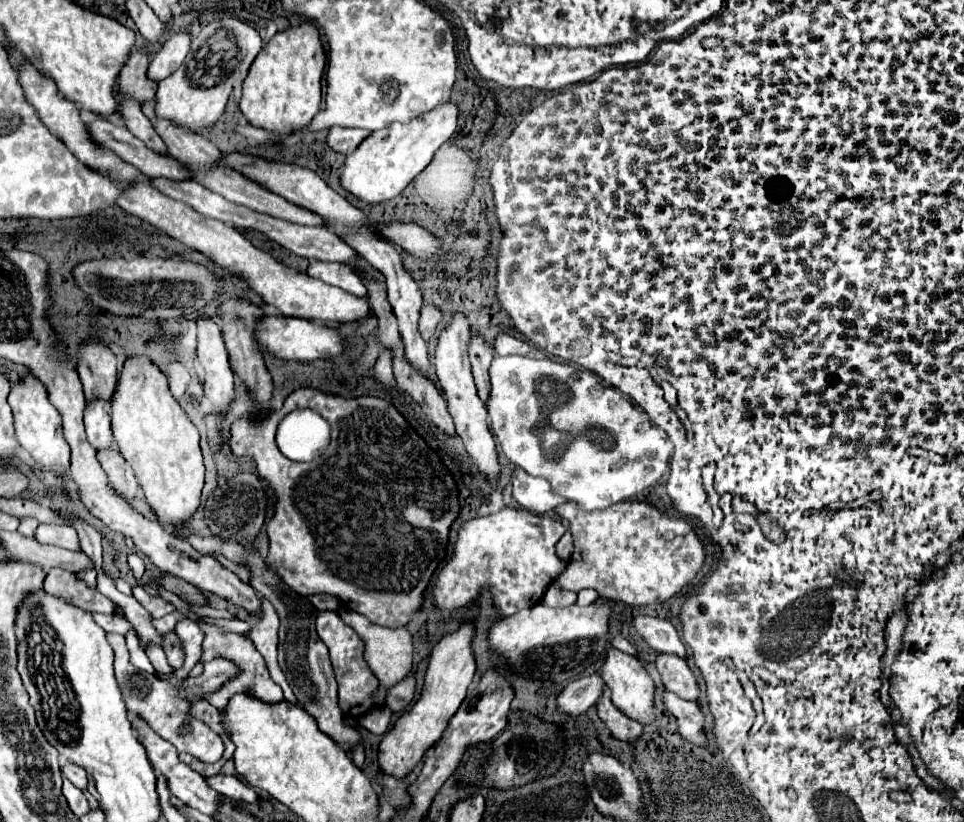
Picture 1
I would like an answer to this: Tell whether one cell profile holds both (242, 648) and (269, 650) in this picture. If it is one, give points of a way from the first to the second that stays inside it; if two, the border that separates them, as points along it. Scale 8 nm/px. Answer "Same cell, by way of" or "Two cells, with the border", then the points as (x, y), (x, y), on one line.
Two cells, with the border (243, 636), (250, 639), (263, 656), (273, 681), (278, 683), (283, 690), (284, 700)

